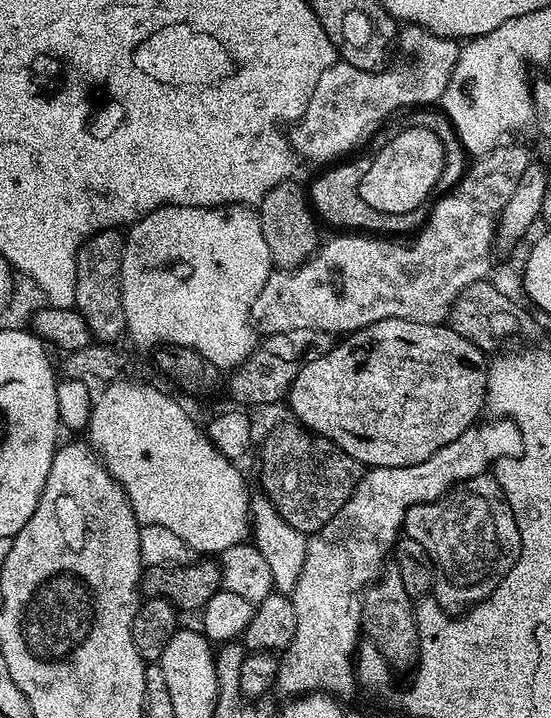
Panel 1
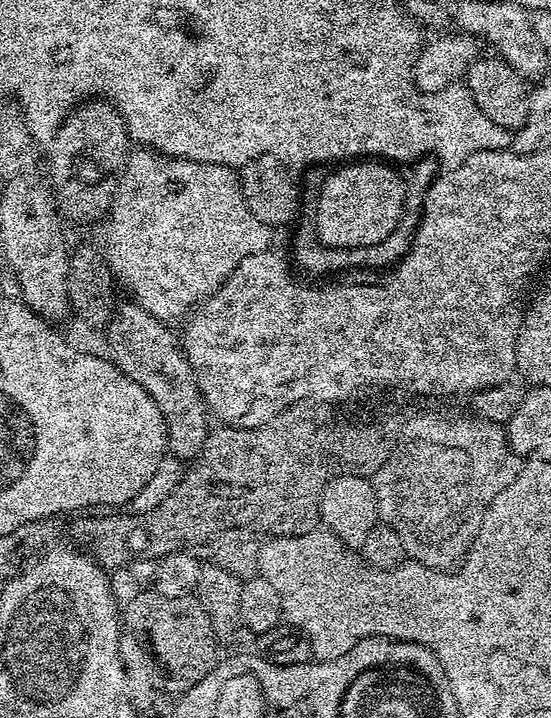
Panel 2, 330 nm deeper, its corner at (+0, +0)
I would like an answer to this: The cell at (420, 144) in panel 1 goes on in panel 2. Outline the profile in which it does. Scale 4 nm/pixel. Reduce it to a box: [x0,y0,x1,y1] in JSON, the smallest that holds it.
[316,162,406,250]

